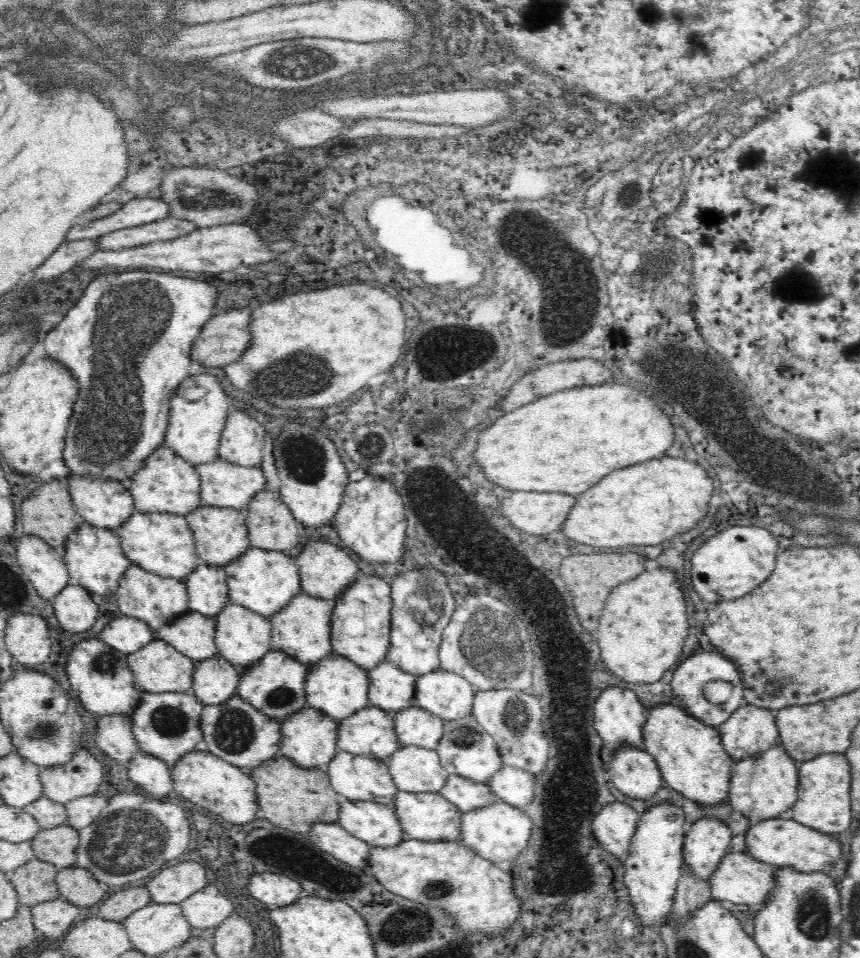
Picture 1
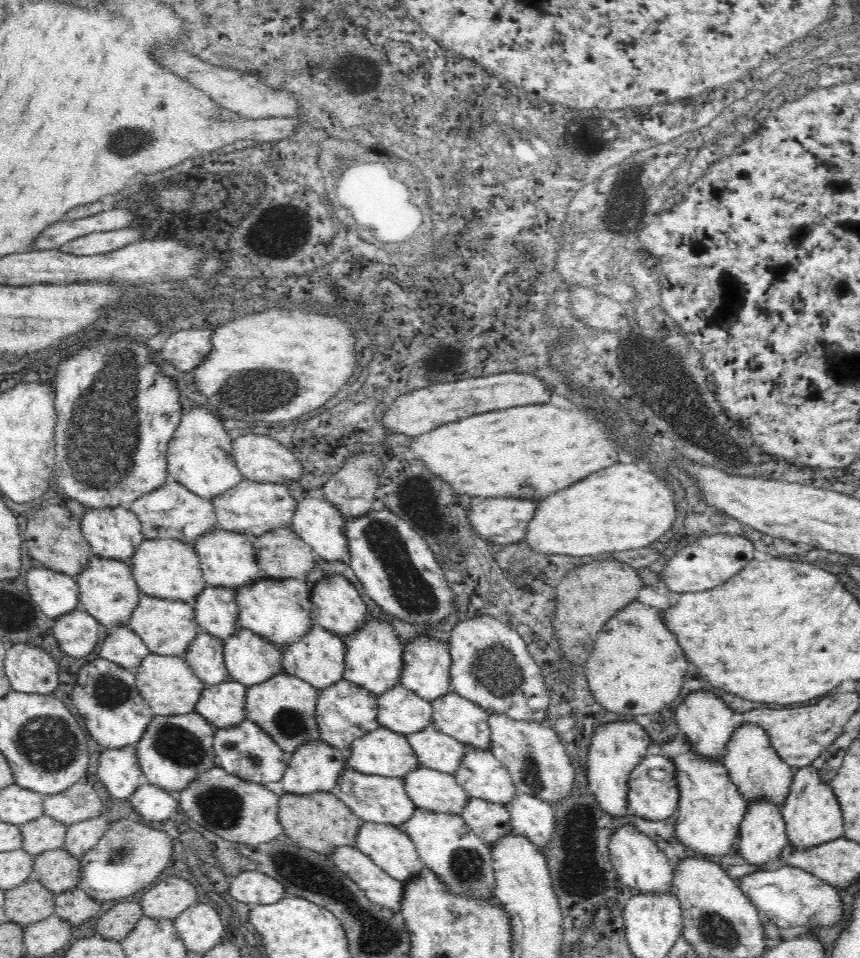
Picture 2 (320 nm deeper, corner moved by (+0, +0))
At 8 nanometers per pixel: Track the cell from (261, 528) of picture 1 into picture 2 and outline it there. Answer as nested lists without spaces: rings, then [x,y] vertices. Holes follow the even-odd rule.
[[[290,527],[276,528],[254,539],[257,563],[263,576],[272,580],[305,580],[308,572],[315,566],[317,555],[309,544],[306,544]]]

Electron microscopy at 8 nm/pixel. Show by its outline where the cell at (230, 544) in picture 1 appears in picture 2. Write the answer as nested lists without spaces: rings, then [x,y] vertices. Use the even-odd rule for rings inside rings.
[[[215,525],[210,532],[200,536],[194,544],[199,556],[201,571],[207,585],[230,588],[238,591],[243,587],[251,586],[262,577],[262,570],[257,563],[254,539],[239,532],[228,532]]]

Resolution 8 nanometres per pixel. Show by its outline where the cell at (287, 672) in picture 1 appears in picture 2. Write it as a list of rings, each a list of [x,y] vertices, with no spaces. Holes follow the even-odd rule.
[[[284,672],[274,678],[247,687],[245,700],[246,719],[255,722],[289,757],[302,744],[314,743],[321,739],[316,720],[316,702],[320,690],[297,676]]]

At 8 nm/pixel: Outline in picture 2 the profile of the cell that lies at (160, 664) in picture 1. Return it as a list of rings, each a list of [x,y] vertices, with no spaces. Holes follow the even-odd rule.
[[[159,654],[144,657],[136,672],[136,684],[139,693],[150,705],[155,716],[194,712],[196,704],[206,688],[206,684],[188,666],[184,656],[160,656]]]

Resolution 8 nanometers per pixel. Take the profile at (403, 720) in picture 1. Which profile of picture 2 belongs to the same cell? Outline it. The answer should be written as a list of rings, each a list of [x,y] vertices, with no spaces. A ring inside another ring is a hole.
[[[433,723],[407,737],[420,767],[452,775],[460,768],[467,746],[453,736],[436,730]]]

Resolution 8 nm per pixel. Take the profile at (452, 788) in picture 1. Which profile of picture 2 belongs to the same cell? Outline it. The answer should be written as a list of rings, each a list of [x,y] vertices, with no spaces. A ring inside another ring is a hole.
[[[470,797],[461,815],[473,833],[490,848],[513,832],[510,813],[504,804]]]

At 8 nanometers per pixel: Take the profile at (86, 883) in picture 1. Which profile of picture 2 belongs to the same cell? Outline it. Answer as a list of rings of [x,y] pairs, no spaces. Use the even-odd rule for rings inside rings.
[[[73,887],[68,892],[55,895],[54,915],[62,920],[78,926],[84,924],[88,918],[97,917],[101,903],[88,896],[81,888]]]

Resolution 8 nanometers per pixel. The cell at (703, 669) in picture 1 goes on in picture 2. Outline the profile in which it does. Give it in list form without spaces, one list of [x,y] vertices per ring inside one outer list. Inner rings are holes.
[[[712,692],[689,694],[676,709],[676,726],[678,726],[679,735],[688,740],[688,745],[694,749],[694,752],[708,760],[717,757],[722,761],[722,752],[726,750],[738,723],[737,715],[730,712],[730,708]]]

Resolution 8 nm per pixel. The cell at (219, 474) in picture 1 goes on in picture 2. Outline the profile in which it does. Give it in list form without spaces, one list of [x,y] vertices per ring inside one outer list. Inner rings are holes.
[[[242,480],[236,487],[211,500],[217,517],[217,525],[228,532],[239,532],[255,539],[270,530],[290,527],[296,513],[297,500],[278,483],[256,483]]]

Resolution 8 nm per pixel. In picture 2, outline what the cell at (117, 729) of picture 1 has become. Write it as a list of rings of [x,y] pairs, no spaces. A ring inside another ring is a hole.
[[[134,746],[112,750],[101,748],[97,776],[104,783],[109,796],[116,800],[129,800],[138,786],[149,783],[141,771]]]

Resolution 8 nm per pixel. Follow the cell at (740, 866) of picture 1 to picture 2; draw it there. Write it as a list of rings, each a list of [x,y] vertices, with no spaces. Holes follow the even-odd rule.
[[[785,864],[777,869],[752,872],[742,876],[738,884],[761,916],[772,921],[780,929],[794,928],[794,926],[806,926],[809,930],[828,928],[838,924],[844,914],[840,891],[835,886],[792,865]]]

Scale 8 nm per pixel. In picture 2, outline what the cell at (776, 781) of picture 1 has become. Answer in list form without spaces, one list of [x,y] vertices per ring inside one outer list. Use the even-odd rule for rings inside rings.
[[[758,798],[754,802],[750,802],[746,808],[746,814],[742,818],[739,830],[738,851],[748,864],[762,866],[768,862],[776,862],[780,860],[782,850],[789,845],[787,837],[785,820],[783,819],[779,804],[772,804],[765,798]]]

